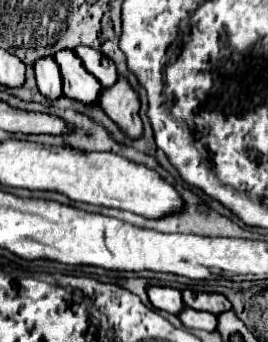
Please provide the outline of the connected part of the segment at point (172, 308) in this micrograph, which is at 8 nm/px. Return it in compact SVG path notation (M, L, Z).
M150 285L148 287L148 297L150 297L150 303L156 309L162 309L162 311L168 311L168 313L174 313L174 315L178 315L182 311L182 307L184 307L180 291L174 289L174 287Z

